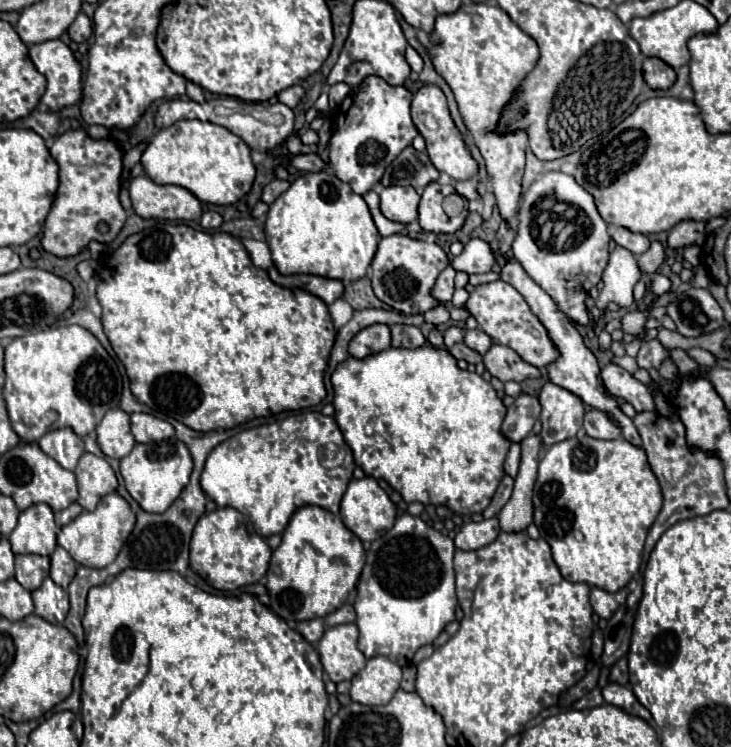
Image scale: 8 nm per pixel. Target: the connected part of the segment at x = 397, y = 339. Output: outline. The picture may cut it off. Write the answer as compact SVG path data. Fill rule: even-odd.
M395 324L391 326L391 336L393 336L393 346L395 348L421 348L425 344L425 336L421 334L421 330L417 326L403 326L403 324Z

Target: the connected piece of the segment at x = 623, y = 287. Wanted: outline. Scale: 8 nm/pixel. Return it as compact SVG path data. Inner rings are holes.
M617 246L611 252L609 264L602 274L602 281L605 286L597 298L599 309L605 312L609 302L618 301L618 294L623 295L623 308L629 308L635 302L633 290L639 278L641 278L641 270L637 266L635 256L629 250Z

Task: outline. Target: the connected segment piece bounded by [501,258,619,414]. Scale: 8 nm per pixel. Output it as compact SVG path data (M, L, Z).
M509 258L509 260L503 264L503 268L501 268L501 278L503 278L507 284L511 284L511 286L525 298L525 302L531 306L533 314L543 322L543 326L545 326L547 332L549 332L549 338L553 340L553 344L555 344L557 350L559 350L559 358L557 358L553 364L547 366L549 380L555 382L557 386L569 390L571 394L579 396L579 398L581 398L585 404L589 404L591 408L597 408L597 410L601 410L601 412L605 412L605 414L609 412L609 404L619 404L613 396L607 394L607 390L605 390L605 386L603 386L603 382L601 382L601 376L599 376L597 358L595 358L595 356L591 354L591 350L585 346L585 342L583 342L581 334L577 332L577 328L563 316L563 312L557 310L555 302L541 290L539 284L533 282L533 278L523 270L523 266L521 266L517 260Z

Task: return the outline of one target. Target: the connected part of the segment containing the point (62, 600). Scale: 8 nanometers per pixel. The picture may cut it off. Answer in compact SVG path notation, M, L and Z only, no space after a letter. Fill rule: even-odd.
M51 578L43 580L43 584L33 592L35 614L47 620L49 624L63 624L69 612L69 594L57 586Z

